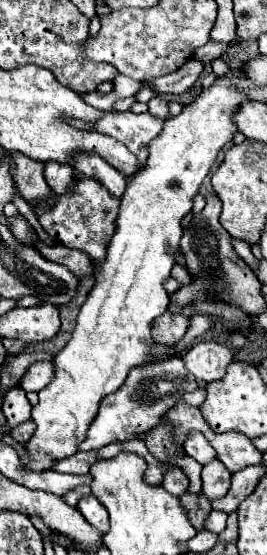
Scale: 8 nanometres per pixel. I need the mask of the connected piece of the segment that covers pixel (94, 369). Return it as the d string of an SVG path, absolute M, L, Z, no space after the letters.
M216 78L216 82L210 88L202 90L202 94L194 102L184 106L178 116L168 118L160 136L150 142L150 158L146 162L146 168L142 168L128 180L128 188L122 196L120 214L116 220L116 234L112 236L112 242L108 246L106 262L96 272L96 284L80 308L72 338L54 356L56 376L46 388L38 392L40 400L32 408L32 422L36 424L36 430L32 438L24 444L26 452L20 456L20 466L24 470L44 472L50 470L58 460L76 454L78 444L84 440L86 430L98 414L102 398L116 392L134 366L142 366L150 360L148 350L154 344L150 336L152 320L164 314L168 308L168 292L164 292L162 282L170 278L170 270L176 264L174 258L168 254L168 248L178 248L178 242L182 238L180 220L192 210L192 198L198 192L202 178L206 178L212 164L216 162L218 152L222 150L222 146L232 142L234 134L238 132L232 118L244 102L248 102L248 98L236 80Z

